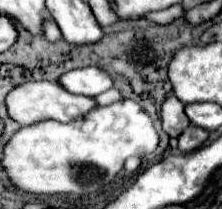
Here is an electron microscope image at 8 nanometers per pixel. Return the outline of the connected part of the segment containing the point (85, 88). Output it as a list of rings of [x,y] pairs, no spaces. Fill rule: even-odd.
[[[82,67],[82,69],[74,69],[74,71],[64,73],[58,79],[58,83],[64,85],[70,93],[94,97],[94,95],[100,95],[100,93],[108,91],[114,85],[114,79],[104,69]]]

